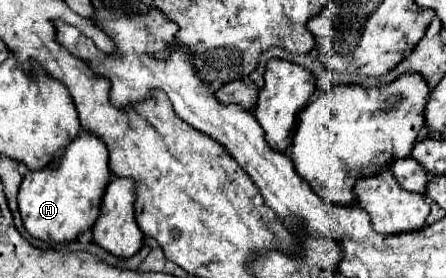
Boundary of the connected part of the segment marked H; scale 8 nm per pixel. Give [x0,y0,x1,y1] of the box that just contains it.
[18,132,110,244]

